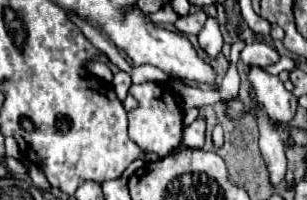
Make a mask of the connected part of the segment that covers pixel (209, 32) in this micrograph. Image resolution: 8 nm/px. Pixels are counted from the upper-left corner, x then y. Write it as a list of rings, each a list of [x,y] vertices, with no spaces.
[[[208,16],[204,28],[200,30],[198,34],[198,42],[200,42],[200,48],[206,50],[208,56],[216,56],[224,44],[222,40],[222,34],[220,34],[220,26],[218,26],[218,20],[214,16]]]

